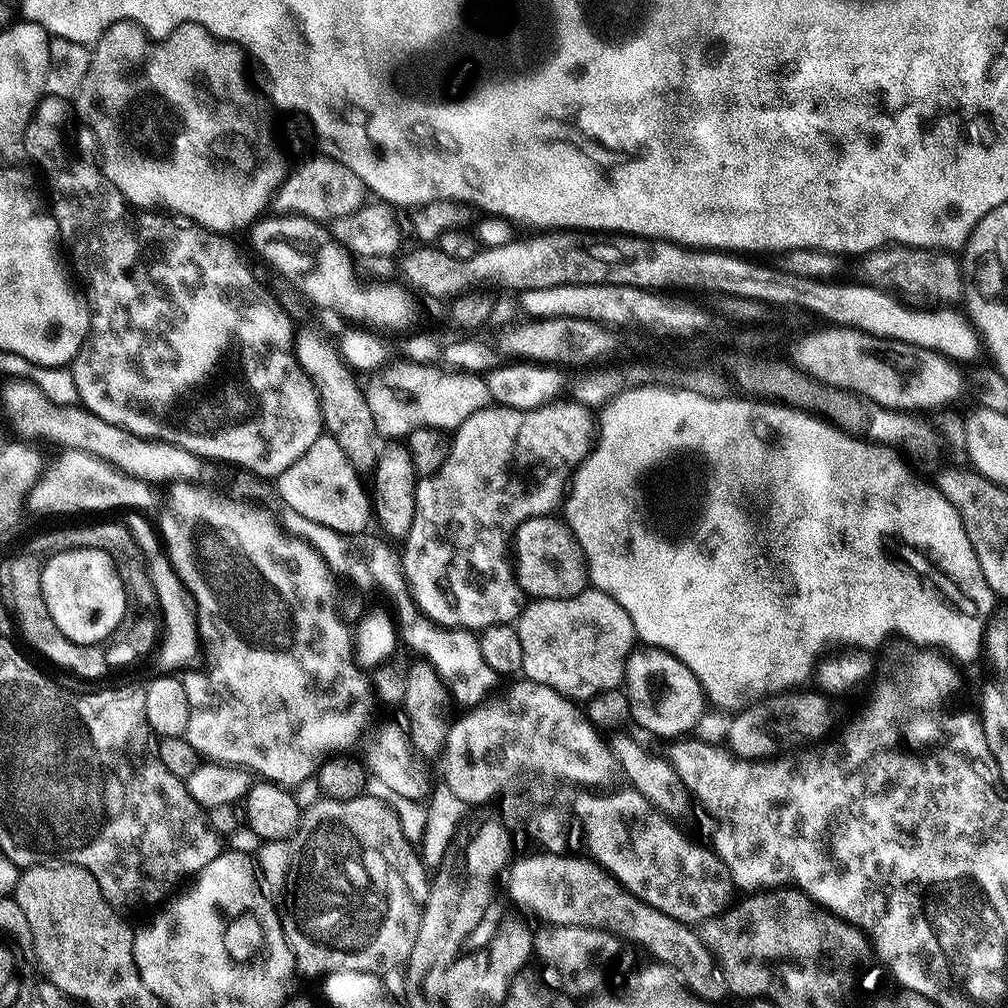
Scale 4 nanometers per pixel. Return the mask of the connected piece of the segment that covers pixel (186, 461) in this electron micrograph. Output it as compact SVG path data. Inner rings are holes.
M8 378L3 381L4 412L8 415L9 426L20 435L17 437L28 442L43 442L48 446L76 447L78 451L96 455L118 471L146 480L153 486L177 480L195 481L199 477L196 475L200 472L202 460L190 450L167 444L165 440L147 440L144 436L135 436L122 426L114 426L75 403L55 404L32 382L28 378Z

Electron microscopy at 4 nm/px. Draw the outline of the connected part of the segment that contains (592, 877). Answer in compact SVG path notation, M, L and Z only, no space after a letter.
M545 851L541 855L515 859L507 869L508 892L518 907L529 908L548 926L601 928L621 941L629 940L645 948L653 961L674 969L697 1000L715 1002L729 995L723 972L716 967L695 927L670 918L670 914L662 914L662 910L654 910L654 906L630 894L630 890L623 888L587 855L558 856L555 851Z

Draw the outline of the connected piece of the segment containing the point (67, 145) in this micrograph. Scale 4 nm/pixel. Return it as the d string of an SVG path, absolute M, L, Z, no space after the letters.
M48 94L36 105L32 121L24 131L24 155L33 165L40 164L49 186L52 187L50 200L53 205L84 204L84 196L90 194L90 190L100 192L116 188L104 177L99 163L91 164L90 161L76 156L72 149L72 116L74 120L73 105L65 97Z

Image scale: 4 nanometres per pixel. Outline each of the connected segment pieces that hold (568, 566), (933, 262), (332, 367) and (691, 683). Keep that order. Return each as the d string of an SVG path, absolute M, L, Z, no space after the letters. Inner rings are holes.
M555 515L535 516L516 528L514 537L514 567L521 588L538 600L574 598L589 587L588 557L575 533L563 519Z
M892 242L883 248L873 248L859 257L859 279L884 292L895 294L909 306L952 306L964 294L960 260L952 256L955 255L948 250L912 248L908 244Z
M316 332L297 335L294 340L294 351L304 369L312 377L316 392L320 395L320 413L323 414L327 435L342 446L346 458L355 466L357 472L368 474L376 467L376 459L382 447L382 433L374 422L371 399L360 389L355 380L353 369L344 363L337 345L323 340Z
M637 647L624 667L623 687L632 710L631 723L656 736L680 738L704 716L704 688L681 660L664 648ZM684 732L684 733L683 733Z

